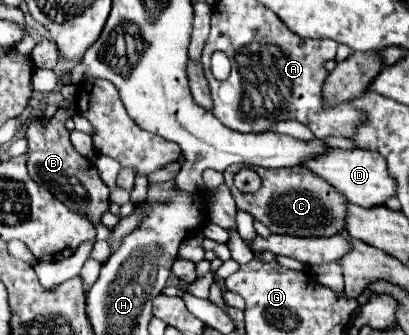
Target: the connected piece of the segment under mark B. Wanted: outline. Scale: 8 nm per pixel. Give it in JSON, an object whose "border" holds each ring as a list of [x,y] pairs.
{"border":[[[57,110],[55,116],[43,126],[39,120],[33,120],[27,128],[29,140],[29,174],[35,182],[41,182],[55,198],[59,198],[67,208],[85,216],[91,224],[99,224],[101,216],[109,210],[109,188],[99,178],[95,164],[89,158],[83,158],[73,150],[69,142],[69,130],[65,128],[65,120],[71,118],[71,110]]]}

